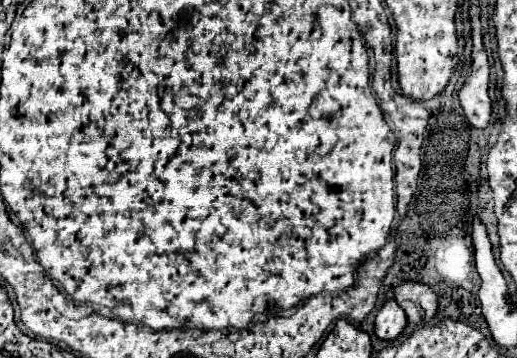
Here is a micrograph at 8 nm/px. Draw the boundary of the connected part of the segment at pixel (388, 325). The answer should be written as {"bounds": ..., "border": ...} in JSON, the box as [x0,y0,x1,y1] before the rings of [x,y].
{"bounds":[375,300,407,340],"border":[[[387,300],[375,316],[375,334],[381,340],[395,340],[407,324],[407,316],[395,300]]]}

